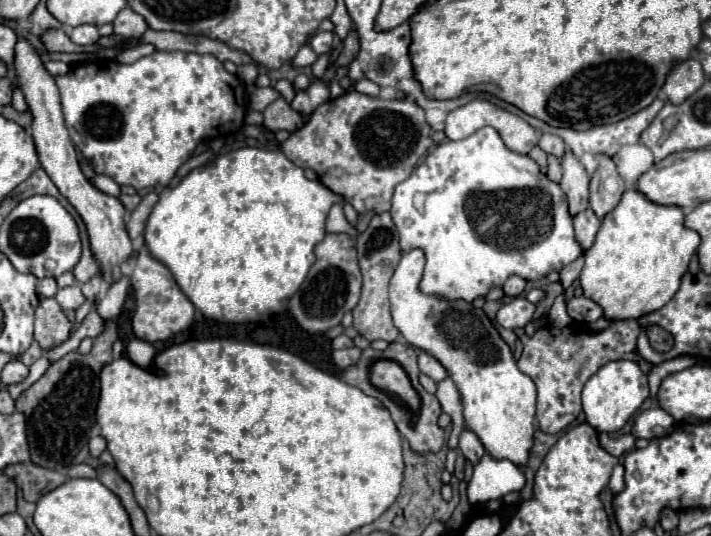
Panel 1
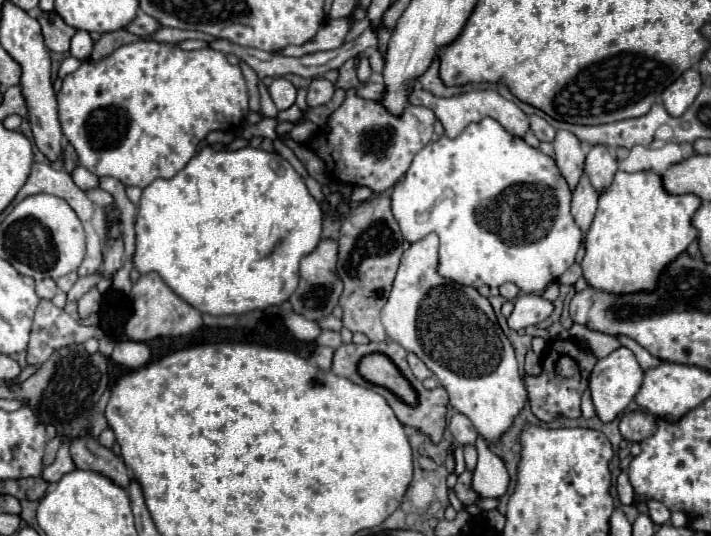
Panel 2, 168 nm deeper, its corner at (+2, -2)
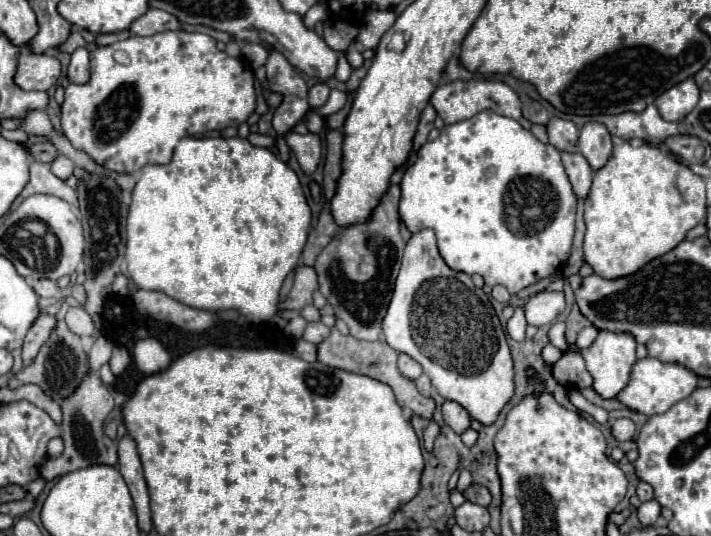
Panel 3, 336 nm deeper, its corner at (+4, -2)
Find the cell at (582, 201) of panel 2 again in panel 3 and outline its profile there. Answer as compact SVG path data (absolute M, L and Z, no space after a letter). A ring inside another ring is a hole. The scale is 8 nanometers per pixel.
M562 153L562 163L572 183L572 191L576 197L586 197L592 187L594 171L588 167L588 161L580 153Z

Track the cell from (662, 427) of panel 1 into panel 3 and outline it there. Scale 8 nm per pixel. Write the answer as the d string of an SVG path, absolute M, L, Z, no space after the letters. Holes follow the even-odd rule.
M616 419L614 425L612 425L612 435L618 439L618 441L630 441L636 433L636 425L632 419Z

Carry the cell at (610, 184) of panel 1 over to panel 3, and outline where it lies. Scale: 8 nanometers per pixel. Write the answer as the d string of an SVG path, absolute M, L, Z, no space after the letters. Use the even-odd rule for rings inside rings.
M586 123L580 129L580 139L578 139L578 151L586 157L588 165L598 171L608 163L612 155L612 141L608 135L608 129L602 123Z

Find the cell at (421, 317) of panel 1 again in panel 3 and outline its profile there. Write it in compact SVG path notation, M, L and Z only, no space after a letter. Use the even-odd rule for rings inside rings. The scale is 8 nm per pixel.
M422 229L410 237L404 249L402 267L396 279L394 295L388 305L388 313L382 321L386 343L416 359L424 373L432 379L432 385L446 401L460 403L472 419L482 425L492 425L498 419L498 413L514 395L514 365L512 355L506 343L502 325L484 295L482 289L474 287L472 277L466 273L452 271L438 253L436 235L432 229Z

